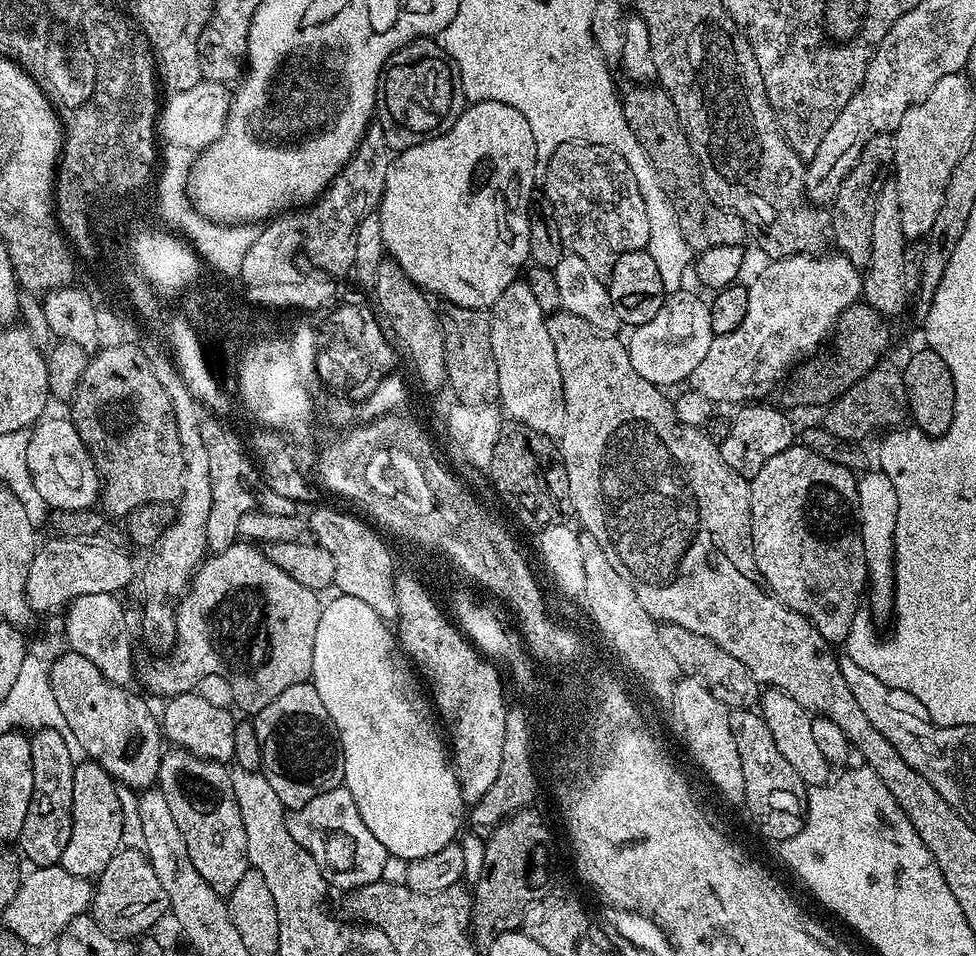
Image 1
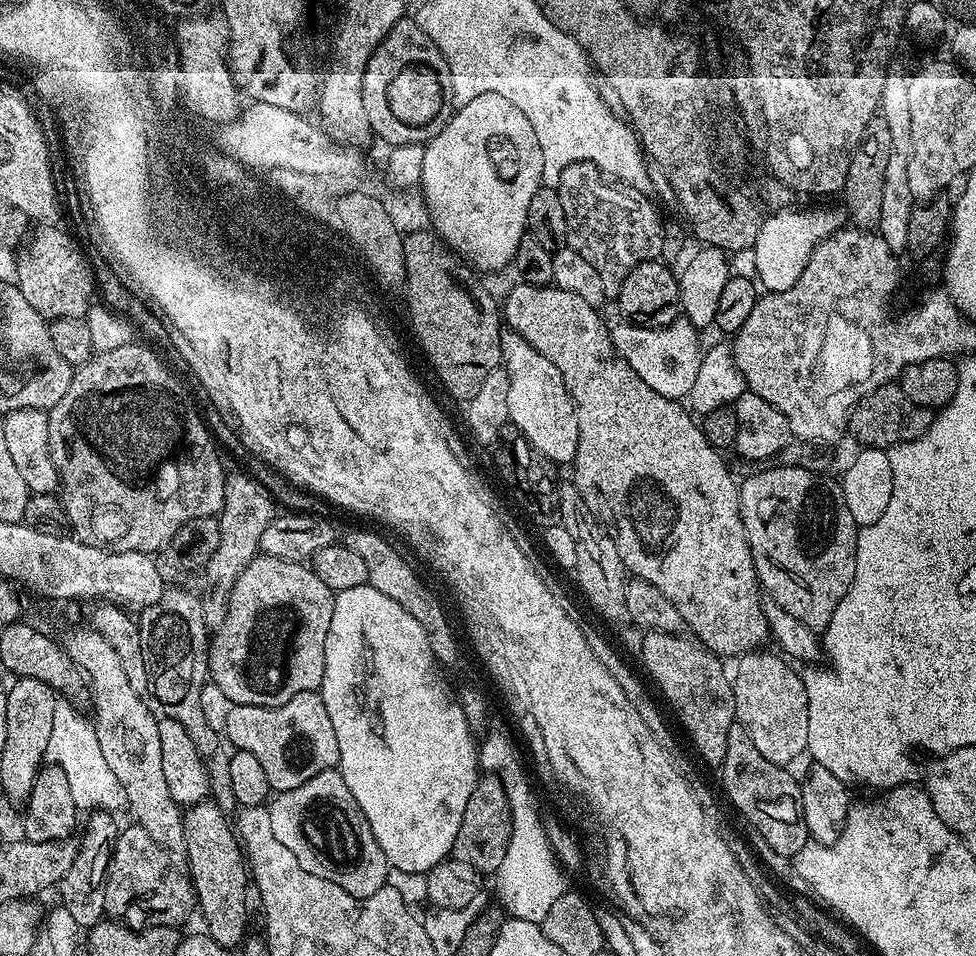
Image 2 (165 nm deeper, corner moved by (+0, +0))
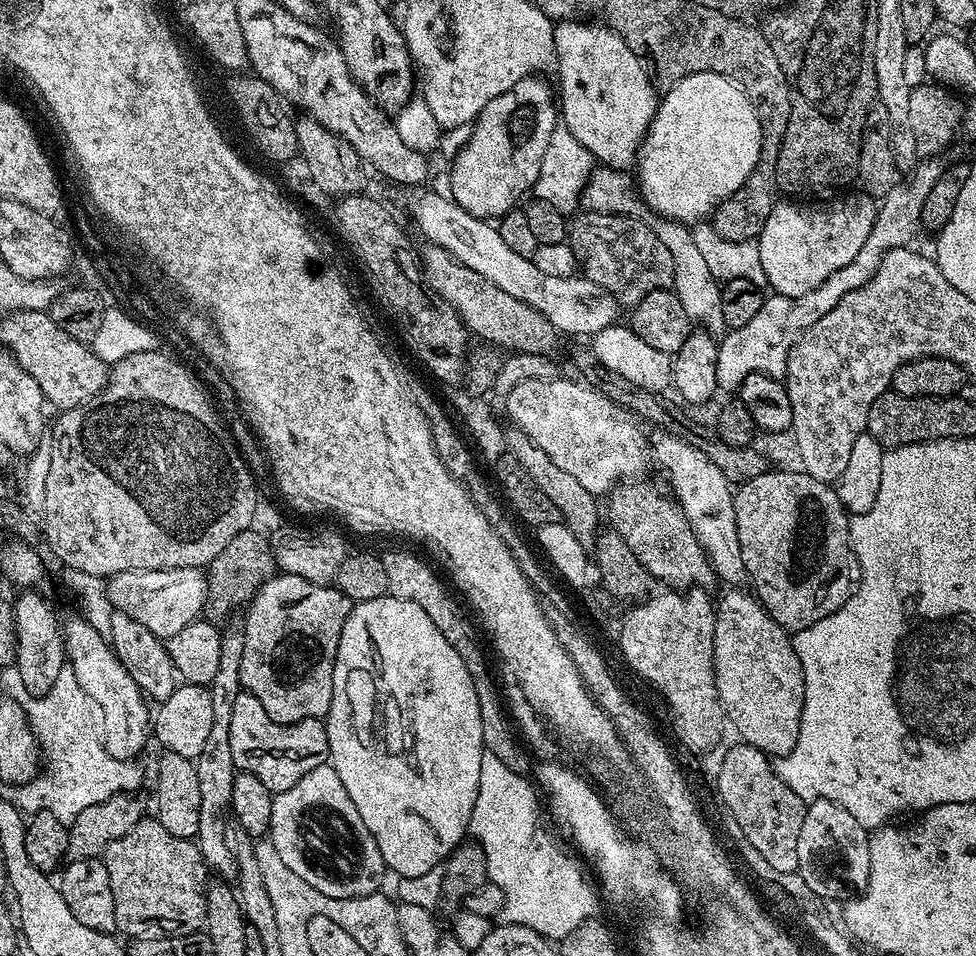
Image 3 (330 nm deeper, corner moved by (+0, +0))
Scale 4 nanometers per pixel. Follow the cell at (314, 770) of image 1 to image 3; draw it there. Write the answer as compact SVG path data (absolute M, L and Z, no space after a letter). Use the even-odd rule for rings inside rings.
M241 690L238 698L234 698L234 711L230 717L230 754L234 754L234 762L239 771L254 774L254 778L260 779L275 794L290 790L290 786L294 786L298 778L310 774L310 770L318 766L329 763L328 729L323 719L306 718L293 724L274 722L274 718L270 718L266 710L262 710L262 702L258 702L258 698Z

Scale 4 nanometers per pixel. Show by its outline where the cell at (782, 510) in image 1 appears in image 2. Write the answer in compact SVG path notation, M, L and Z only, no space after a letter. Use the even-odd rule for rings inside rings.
M772 466L761 467L764 468L761 472L756 472L753 476L748 476L745 480L741 479L739 481L740 513L742 514L742 522L746 530L752 561L756 567L756 578L760 582L761 589L767 593L771 600L778 602L778 606L782 606L782 610L786 610L786 614L794 614L794 618L798 618L798 622L802 622L807 628L823 630L830 622L830 618L834 618L834 610L838 610L838 602L842 602L842 598L848 593L850 586L854 582L856 533L858 531L858 526L854 522L854 514L850 514L850 506L846 506L846 498L835 479L833 481L827 480L827 475L811 472L810 470L781 466L768 467Z

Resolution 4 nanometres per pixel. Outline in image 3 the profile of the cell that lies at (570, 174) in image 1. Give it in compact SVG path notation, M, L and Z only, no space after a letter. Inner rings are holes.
M585 211L576 218L567 229L566 240L572 245L577 265L590 282L602 286L625 309L631 310L654 290L673 287L674 261L651 223L643 224L643 219L634 216Z

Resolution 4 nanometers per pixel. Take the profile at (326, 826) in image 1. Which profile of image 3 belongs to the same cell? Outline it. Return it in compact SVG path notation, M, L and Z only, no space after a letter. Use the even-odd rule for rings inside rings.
M331 763L310 770L290 786L272 797L268 836L274 850L302 882L310 882L330 898L358 898L381 891L386 865L374 834L366 830L362 814L354 807L342 778Z

